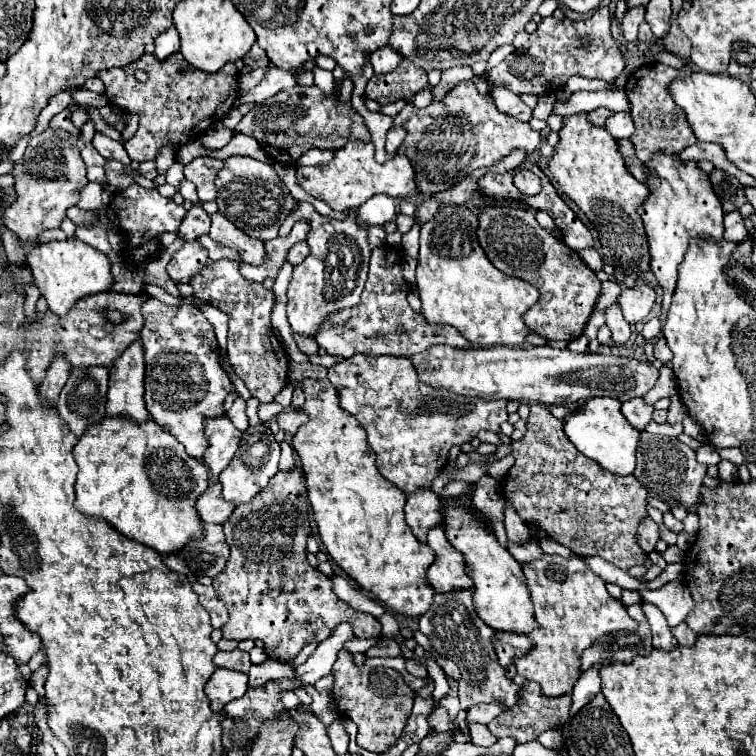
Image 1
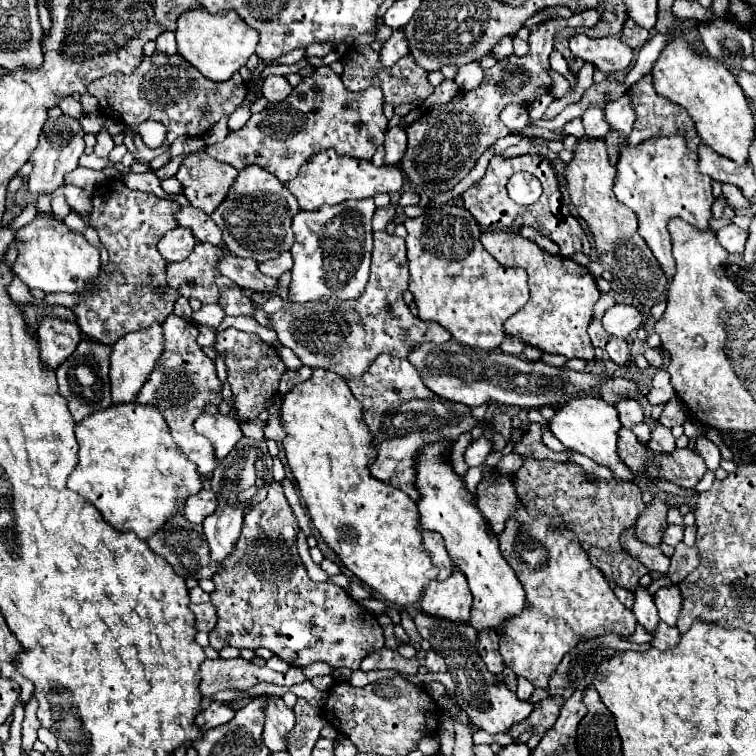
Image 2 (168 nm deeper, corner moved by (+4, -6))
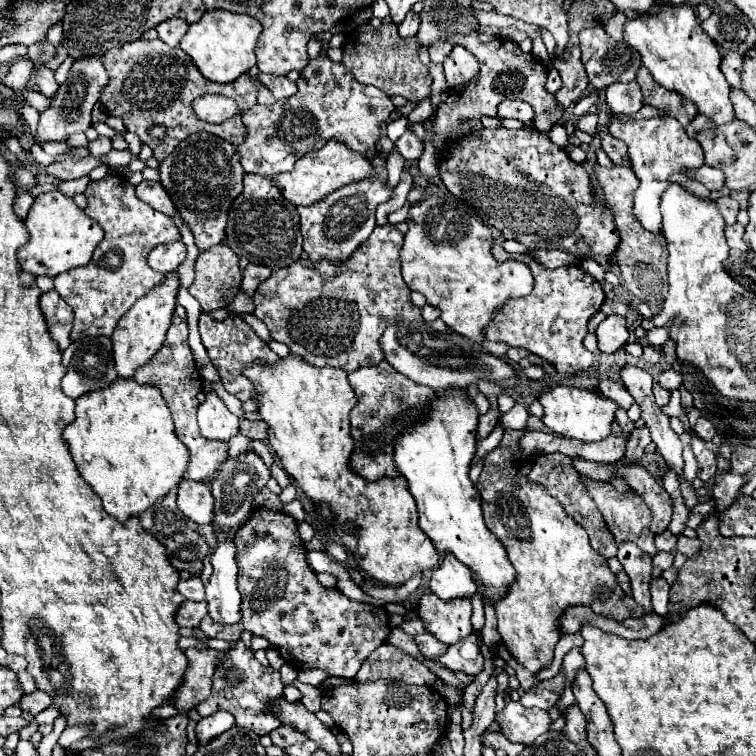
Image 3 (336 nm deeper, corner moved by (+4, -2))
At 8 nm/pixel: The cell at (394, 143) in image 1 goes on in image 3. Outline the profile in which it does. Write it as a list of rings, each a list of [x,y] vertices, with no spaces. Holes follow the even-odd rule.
[[[406,130],[406,134],[400,136],[400,138],[394,142],[394,146],[396,146],[396,150],[398,150],[406,160],[418,160],[418,158],[422,156],[422,152],[424,152],[422,140],[420,140],[414,132],[410,132],[410,130]]]

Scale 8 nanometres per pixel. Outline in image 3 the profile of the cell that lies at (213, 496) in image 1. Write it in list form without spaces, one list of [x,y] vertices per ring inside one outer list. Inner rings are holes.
[[[182,480],[178,486],[178,508],[192,522],[210,524],[214,508],[214,498],[210,488],[202,482]]]

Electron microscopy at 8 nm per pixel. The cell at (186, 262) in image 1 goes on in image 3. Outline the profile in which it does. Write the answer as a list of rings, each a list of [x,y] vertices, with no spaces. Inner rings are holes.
[[[226,244],[200,252],[194,272],[196,278],[188,292],[200,302],[202,312],[226,308],[240,290],[242,272],[238,268],[238,256]]]

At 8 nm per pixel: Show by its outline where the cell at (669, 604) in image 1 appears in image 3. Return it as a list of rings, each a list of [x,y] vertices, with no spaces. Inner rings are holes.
[[[660,576],[650,582],[650,594],[652,594],[652,606],[654,612],[660,616],[668,614],[668,604],[670,604],[670,584]]]

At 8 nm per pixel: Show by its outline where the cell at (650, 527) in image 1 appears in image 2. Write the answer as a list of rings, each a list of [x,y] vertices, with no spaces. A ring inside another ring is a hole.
[[[652,498],[652,502],[644,508],[644,512],[636,520],[636,534],[644,544],[658,546],[662,542],[664,528],[668,528],[666,522],[668,506],[662,498]]]

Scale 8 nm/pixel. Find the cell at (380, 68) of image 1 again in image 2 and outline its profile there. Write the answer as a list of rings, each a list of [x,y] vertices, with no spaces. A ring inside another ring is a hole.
[[[398,28],[384,42],[384,48],[380,50],[380,60],[384,62],[384,66],[392,66],[394,60],[398,60],[406,54],[408,54],[408,38],[404,34],[404,28]]]

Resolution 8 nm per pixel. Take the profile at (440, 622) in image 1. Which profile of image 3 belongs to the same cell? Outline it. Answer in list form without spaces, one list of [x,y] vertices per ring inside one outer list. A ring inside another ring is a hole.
[[[506,702],[504,708],[496,714],[500,732],[512,742],[532,744],[540,734],[550,726],[550,716],[540,708],[522,708],[522,704]]]

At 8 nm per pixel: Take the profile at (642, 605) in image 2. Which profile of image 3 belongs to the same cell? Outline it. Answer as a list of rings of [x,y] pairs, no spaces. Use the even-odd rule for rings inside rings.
[[[618,544],[618,556],[620,564],[624,566],[626,574],[630,576],[632,584],[632,596],[644,612],[652,612],[652,600],[650,600],[650,574],[652,564],[650,556],[644,556],[636,544]]]

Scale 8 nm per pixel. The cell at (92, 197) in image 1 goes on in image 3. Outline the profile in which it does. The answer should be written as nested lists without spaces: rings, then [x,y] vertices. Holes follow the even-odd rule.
[[[96,156],[84,158],[84,160],[68,158],[68,160],[64,160],[62,164],[50,164],[50,166],[46,168],[46,172],[52,174],[56,180],[62,180],[62,182],[66,182],[66,180],[76,180],[76,178],[86,176],[86,174],[98,164],[96,160],[98,160]]]

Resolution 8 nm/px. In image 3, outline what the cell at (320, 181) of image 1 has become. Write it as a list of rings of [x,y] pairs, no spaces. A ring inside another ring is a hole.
[[[328,140],[328,144],[324,144],[320,150],[312,150],[306,156],[302,156],[296,162],[292,172],[278,174],[276,182],[288,200],[292,200],[296,206],[302,206],[302,204],[316,204],[324,200],[328,194],[332,194],[336,188],[342,188],[346,184],[366,180],[372,176],[376,176],[376,172],[366,156],[360,156],[348,150],[344,144],[336,140]]]

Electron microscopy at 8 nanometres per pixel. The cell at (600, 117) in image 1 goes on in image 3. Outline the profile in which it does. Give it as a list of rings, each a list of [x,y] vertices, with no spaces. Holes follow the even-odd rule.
[[[588,112],[584,114],[580,120],[578,120],[578,128],[582,132],[588,132],[588,134],[596,134],[596,128],[598,128],[598,116],[594,112]]]

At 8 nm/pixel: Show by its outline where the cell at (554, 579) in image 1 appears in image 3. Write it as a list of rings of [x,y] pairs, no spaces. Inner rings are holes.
[[[506,430],[502,442],[496,450],[486,454],[484,470],[480,474],[480,496],[482,496],[482,510],[484,520],[490,532],[498,536],[498,540],[504,544],[510,562],[516,568],[518,582],[512,584],[508,590],[508,596],[500,602],[496,602],[496,618],[498,618],[498,632],[504,640],[504,646],[508,652],[530,672],[540,672],[552,664],[554,658],[554,646],[558,644],[562,632],[558,626],[560,614],[570,606],[590,606],[600,616],[612,616],[616,620],[624,618],[638,618],[644,614],[640,606],[628,596],[624,596],[622,588],[618,588],[616,576],[606,566],[606,560],[590,546],[586,530],[576,524],[572,516],[564,512],[564,508],[538,484],[528,482],[528,468],[532,466],[532,456],[524,456],[520,452],[520,436],[522,430]]]

